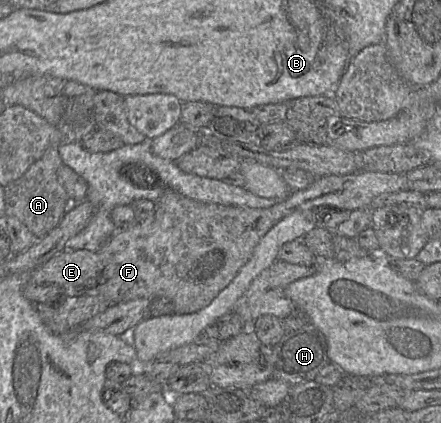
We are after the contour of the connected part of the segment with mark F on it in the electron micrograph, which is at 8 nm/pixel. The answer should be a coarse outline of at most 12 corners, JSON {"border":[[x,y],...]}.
{"border":[[405,174],[317,177],[256,209],[170,188],[98,251],[113,304],[206,307],[281,219],[368,209]]}

